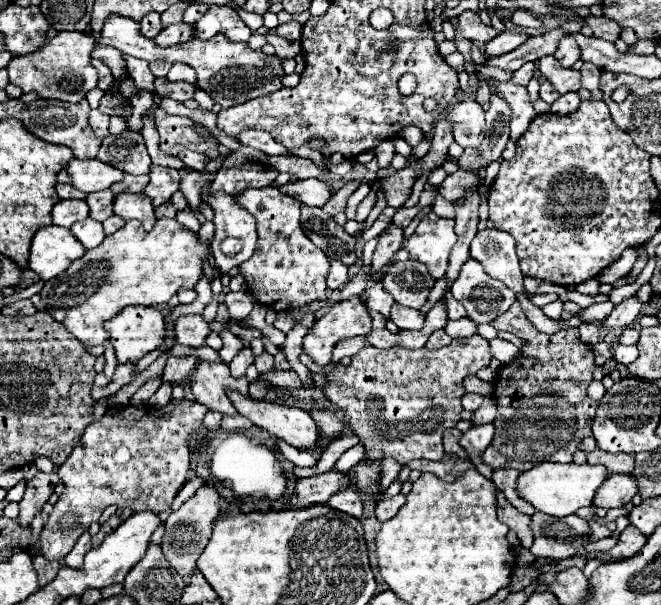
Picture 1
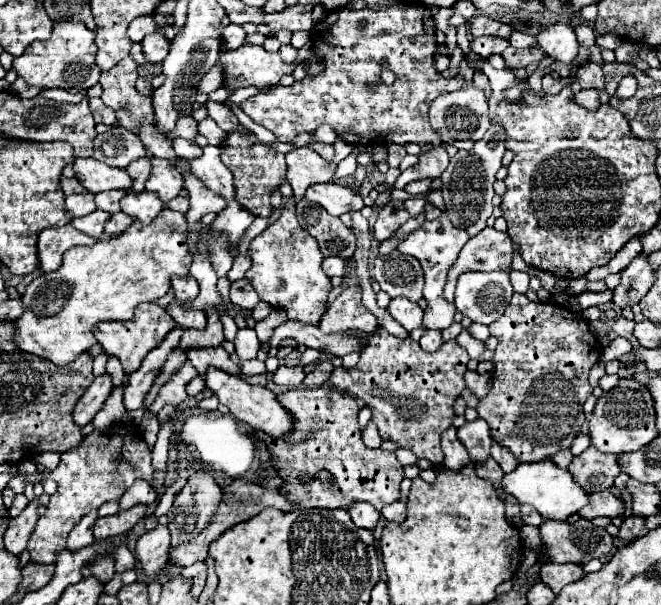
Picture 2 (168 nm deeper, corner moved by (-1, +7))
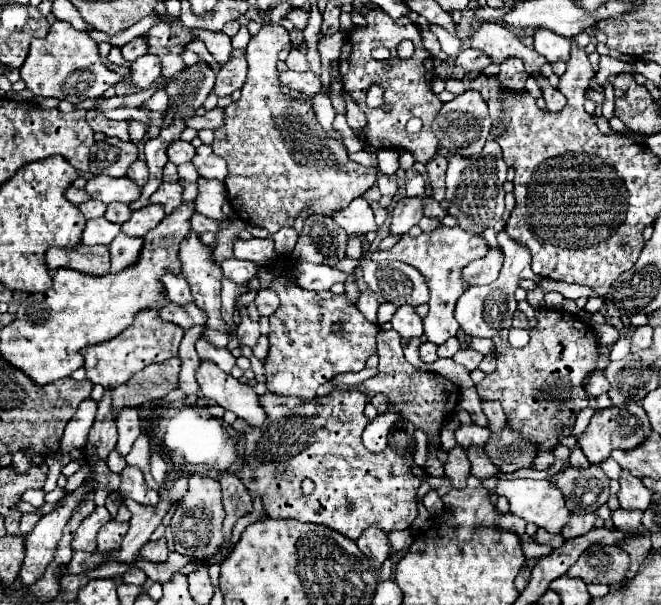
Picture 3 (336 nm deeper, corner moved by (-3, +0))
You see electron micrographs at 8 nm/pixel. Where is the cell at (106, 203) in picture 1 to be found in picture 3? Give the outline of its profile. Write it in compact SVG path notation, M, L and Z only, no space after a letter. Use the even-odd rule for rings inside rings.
M111 202L107 206L107 212L105 212L105 218L113 224L123 224L131 218L131 210L127 204L119 204L119 202Z

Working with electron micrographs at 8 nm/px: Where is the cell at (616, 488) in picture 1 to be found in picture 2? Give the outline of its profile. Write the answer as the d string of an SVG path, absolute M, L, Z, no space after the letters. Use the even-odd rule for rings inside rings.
M603 489L599 493L593 493L589 503L579 511L581 517L585 519L593 519L593 517L621 517L623 515L623 501L611 491L611 489Z

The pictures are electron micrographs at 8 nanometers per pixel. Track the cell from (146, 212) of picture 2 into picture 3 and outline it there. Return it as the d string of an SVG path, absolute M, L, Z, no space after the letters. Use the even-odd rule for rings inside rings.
M149 204L137 212L131 214L131 220L121 226L121 232L127 236L145 236L149 230L153 230L161 220L165 218L165 212L159 204Z

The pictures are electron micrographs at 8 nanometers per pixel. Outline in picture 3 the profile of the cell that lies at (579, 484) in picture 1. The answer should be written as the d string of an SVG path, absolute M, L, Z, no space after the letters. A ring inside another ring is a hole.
M499 480L495 494L509 500L513 516L533 522L551 534L561 532L571 516L563 494L547 480Z

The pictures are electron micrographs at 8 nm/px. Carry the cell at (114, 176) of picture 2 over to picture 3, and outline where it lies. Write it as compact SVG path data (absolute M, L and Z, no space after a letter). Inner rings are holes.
M93 176L85 190L91 194L91 198L101 200L105 204L111 202L125 202L131 204L141 196L141 188L133 184L133 180L129 180L127 176L123 178L111 178L111 176Z

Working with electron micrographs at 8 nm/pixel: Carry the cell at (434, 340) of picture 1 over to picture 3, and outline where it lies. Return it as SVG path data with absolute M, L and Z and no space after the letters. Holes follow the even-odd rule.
M423 342L419 346L419 358L423 362L435 362L437 360L437 346L431 344L431 342Z

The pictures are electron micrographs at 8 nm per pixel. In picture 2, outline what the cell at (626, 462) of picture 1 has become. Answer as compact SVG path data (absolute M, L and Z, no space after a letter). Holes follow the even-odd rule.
M591 445L571 461L569 471L577 477L581 487L595 493L613 485L615 477L621 473L621 465L617 465L617 455L601 453Z

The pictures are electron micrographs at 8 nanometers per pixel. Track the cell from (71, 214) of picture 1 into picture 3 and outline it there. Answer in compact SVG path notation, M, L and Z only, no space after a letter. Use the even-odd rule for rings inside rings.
M89 200L89 202L83 202L79 206L79 210L83 212L85 218L99 218L105 214L105 208L107 208L107 204L103 204L99 200Z

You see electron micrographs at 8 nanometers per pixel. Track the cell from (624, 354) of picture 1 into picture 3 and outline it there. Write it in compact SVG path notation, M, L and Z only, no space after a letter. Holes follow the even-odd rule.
M597 370L597 372L593 372L591 376L589 376L589 380L587 380L587 384L585 384L585 392L589 394L589 396L593 396L593 398L597 398L597 396L601 396L601 394L605 394L609 390L609 382L607 382L607 378L603 376L603 372L601 370Z

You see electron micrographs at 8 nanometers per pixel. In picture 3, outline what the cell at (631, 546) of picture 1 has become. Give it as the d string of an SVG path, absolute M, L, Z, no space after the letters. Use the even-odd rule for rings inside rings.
M617 508L611 512L611 520L623 532L639 532L641 530L641 514L643 512L627 512L625 508Z

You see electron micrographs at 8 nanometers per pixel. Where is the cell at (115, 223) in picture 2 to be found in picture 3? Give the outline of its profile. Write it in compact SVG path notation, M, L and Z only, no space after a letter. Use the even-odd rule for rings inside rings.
M123 232L111 242L111 272L121 272L139 260L139 252L143 248L143 238L131 238Z

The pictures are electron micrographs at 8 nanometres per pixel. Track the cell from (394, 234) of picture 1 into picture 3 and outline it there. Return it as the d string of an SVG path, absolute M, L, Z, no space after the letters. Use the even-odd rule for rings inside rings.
M401 198L391 210L391 234L407 234L423 218L423 198Z

